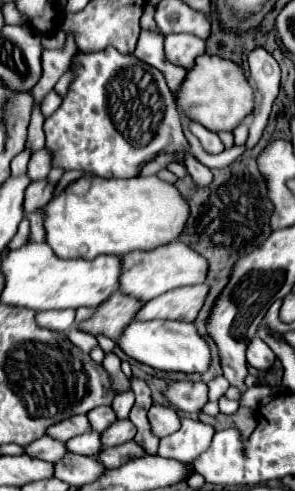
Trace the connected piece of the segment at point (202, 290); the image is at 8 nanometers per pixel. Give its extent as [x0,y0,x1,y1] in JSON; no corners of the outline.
[135,284,209,322]

